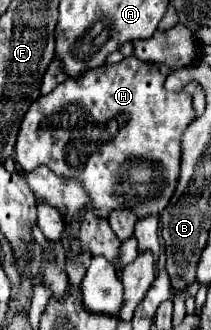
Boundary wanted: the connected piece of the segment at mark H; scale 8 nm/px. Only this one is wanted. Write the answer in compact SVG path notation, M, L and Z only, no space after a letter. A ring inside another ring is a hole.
M128 56L118 64L104 64L96 70L86 70L76 78L66 78L50 94L34 100L24 114L16 142L16 162L24 170L46 164L62 178L76 178L88 194L92 194L98 216L106 218L120 206L132 208L136 216L160 214L176 188L180 136L188 122L194 120L192 98L184 92L164 90L162 82L168 72L170 70L164 64L150 64Z

